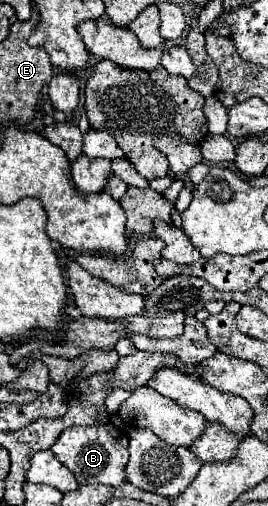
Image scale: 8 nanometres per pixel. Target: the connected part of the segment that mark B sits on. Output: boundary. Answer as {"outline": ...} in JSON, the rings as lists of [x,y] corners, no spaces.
{"outline":[[[114,425],[100,427],[68,427],[60,433],[58,441],[52,445],[52,453],[56,459],[68,467],[78,483],[106,483],[106,485],[122,485],[126,481],[124,469],[128,463],[128,437]]]}

